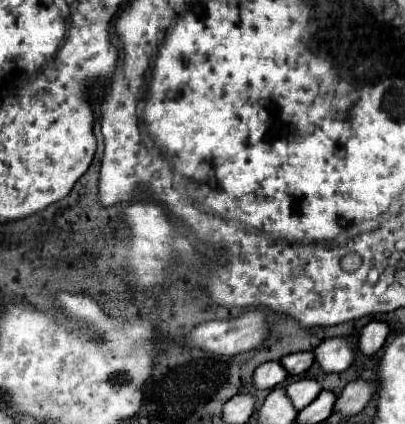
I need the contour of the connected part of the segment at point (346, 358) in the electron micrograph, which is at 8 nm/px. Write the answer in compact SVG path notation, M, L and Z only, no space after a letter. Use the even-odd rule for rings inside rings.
M326 338L318 348L314 348L314 358L324 372L344 372L354 364L354 344L344 338Z

